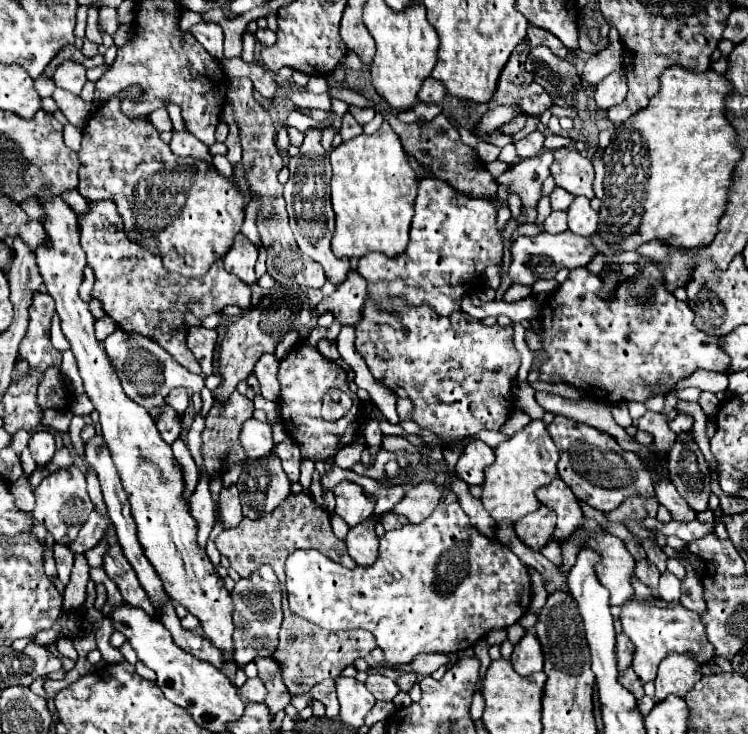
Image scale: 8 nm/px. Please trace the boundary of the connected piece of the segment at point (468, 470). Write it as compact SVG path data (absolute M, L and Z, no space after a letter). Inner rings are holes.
M471 441L455 465L455 475L467 485L481 485L485 477L483 469L493 461L495 455L489 445L485 445L483 441Z

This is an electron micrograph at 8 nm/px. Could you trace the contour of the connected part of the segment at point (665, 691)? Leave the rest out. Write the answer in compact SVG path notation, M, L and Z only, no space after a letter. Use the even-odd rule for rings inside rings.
M671 655L659 665L653 701L661 703L669 695L683 697L701 679L701 665L689 655Z

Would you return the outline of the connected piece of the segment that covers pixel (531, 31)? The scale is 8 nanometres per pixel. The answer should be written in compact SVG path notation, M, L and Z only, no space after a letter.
M529 27L527 29L527 41L529 41L529 45L531 47L537 47L539 43L551 43L549 39L547 39L547 35L549 35L549 31L543 31L543 29L539 29L539 27Z

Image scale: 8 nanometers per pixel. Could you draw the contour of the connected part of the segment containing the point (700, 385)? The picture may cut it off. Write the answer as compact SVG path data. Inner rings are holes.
M695 371L689 379L683 379L681 383L677 383L677 389L683 387L697 387L701 391L711 391L711 393L719 393L719 391L727 391L727 375L725 373L711 373L711 371Z

